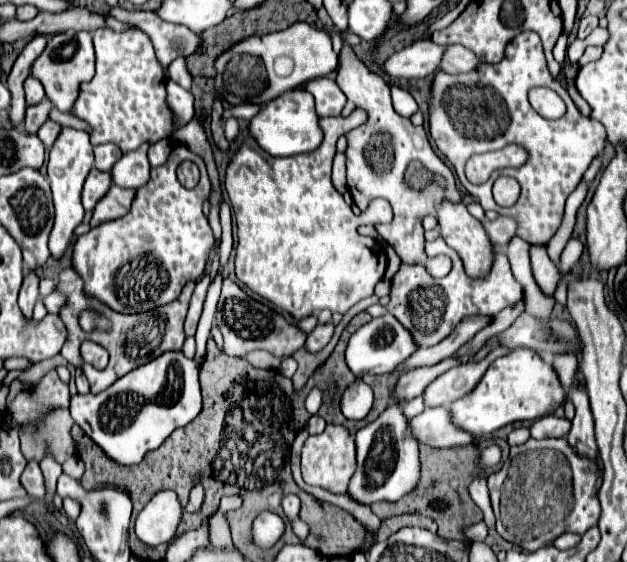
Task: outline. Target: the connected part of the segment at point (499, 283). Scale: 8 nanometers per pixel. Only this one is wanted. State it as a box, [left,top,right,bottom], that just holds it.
[387,237,523,347]

